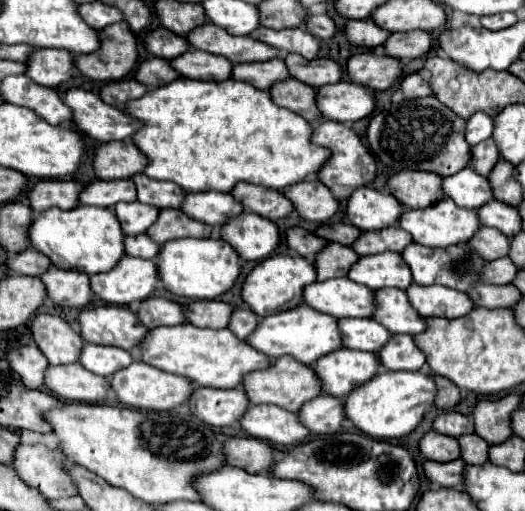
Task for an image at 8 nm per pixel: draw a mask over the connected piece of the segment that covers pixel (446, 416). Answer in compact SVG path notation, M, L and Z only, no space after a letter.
M449 411L449 413L441 413L435 423L433 423L433 429L437 429L439 433L443 435L449 435L449 437L461 437L461 435L469 435L469 433L475 433L475 427L473 427L473 421L457 411Z

